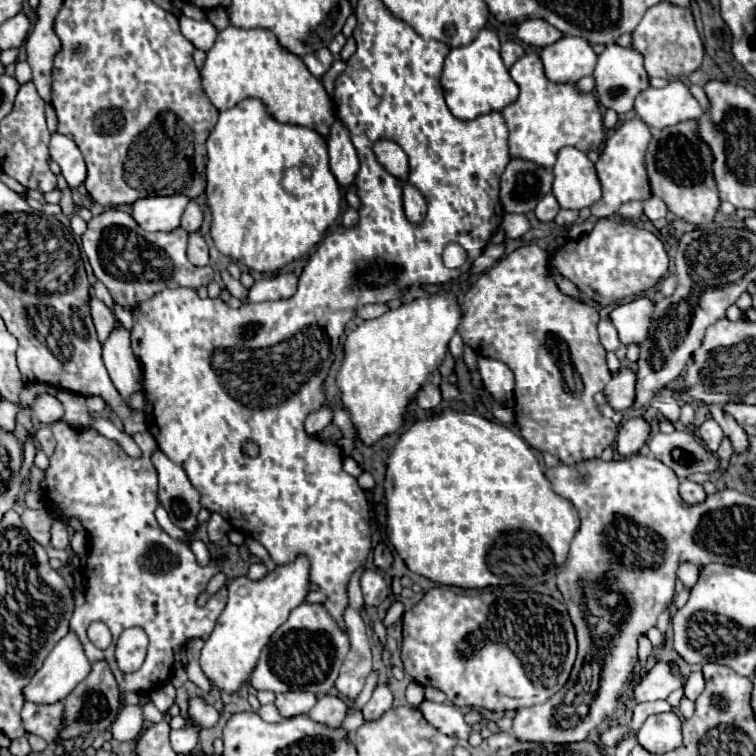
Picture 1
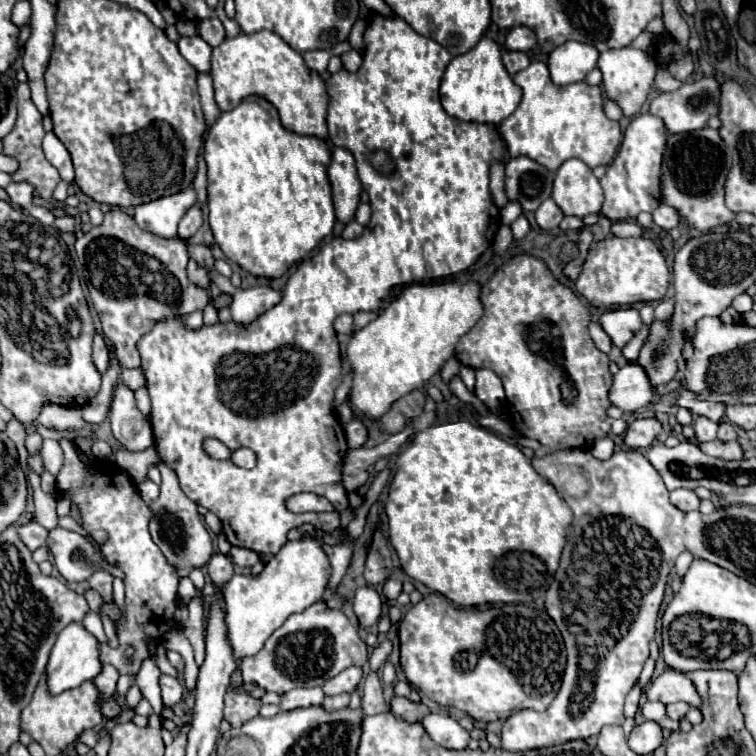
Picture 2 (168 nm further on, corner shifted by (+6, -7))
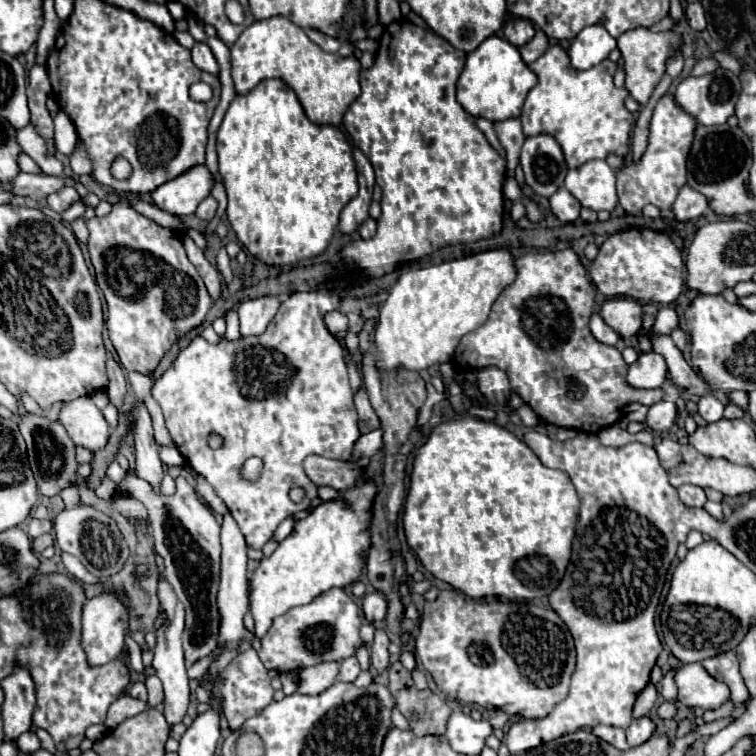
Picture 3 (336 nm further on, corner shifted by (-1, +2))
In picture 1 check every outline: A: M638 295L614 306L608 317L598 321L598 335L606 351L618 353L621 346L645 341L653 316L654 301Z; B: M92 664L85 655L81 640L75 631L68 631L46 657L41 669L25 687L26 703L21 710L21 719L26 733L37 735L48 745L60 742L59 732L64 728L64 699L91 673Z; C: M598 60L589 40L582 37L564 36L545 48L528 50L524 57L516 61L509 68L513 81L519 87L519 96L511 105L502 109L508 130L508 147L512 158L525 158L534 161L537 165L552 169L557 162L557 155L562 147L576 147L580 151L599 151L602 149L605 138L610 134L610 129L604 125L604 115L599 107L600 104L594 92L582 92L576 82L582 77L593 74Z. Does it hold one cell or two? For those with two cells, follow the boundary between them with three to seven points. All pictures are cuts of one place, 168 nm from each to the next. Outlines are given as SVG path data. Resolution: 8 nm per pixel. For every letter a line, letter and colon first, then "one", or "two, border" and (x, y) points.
A: two, border (607, 318), (616, 330), (618, 340), (622, 345)
B: two, border (63, 700), (50, 703), (26, 701)
C: two, border (538, 51), (537, 54), (543, 65), (544, 74), (550, 80), (554, 82), (575, 83)

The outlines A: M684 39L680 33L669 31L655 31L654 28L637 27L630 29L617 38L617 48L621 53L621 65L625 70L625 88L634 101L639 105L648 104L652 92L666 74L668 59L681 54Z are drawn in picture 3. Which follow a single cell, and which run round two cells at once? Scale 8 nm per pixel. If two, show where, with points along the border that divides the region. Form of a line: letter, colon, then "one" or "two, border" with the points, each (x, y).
A: one

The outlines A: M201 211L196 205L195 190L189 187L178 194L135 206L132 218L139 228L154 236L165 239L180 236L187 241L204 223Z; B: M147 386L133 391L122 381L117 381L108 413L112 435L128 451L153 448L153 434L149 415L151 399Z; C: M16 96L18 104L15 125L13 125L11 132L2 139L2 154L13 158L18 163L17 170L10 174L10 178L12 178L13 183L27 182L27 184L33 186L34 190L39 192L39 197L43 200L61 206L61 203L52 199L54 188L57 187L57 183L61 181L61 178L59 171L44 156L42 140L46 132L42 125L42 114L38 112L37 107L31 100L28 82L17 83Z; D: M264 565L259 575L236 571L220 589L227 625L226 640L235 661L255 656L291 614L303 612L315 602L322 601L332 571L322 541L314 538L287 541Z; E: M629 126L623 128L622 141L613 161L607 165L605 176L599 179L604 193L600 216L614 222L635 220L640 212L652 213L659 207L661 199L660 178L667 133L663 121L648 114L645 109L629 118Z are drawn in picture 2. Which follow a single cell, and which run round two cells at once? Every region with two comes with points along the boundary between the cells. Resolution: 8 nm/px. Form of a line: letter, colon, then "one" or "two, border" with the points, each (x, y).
A: two, border (195, 205), (178, 221), (178, 235)
B: two, border (134, 391), (134, 403), (148, 417)
C: one
D: one
E: one

